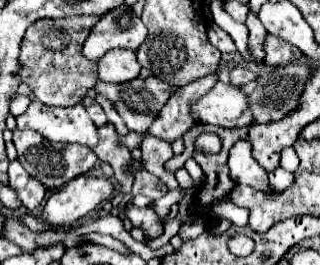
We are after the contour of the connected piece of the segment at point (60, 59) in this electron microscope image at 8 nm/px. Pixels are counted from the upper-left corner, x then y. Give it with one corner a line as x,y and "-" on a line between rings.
67,17
67,19
39,19
35,21
21,43
21,57
19,57
19,75
21,81
27,83
33,91
33,95
47,105
57,105
57,107
71,107
81,103
83,95
95,85
97,81
97,63
85,59
81,55
81,45
87,39
91,27
97,23
97,17

